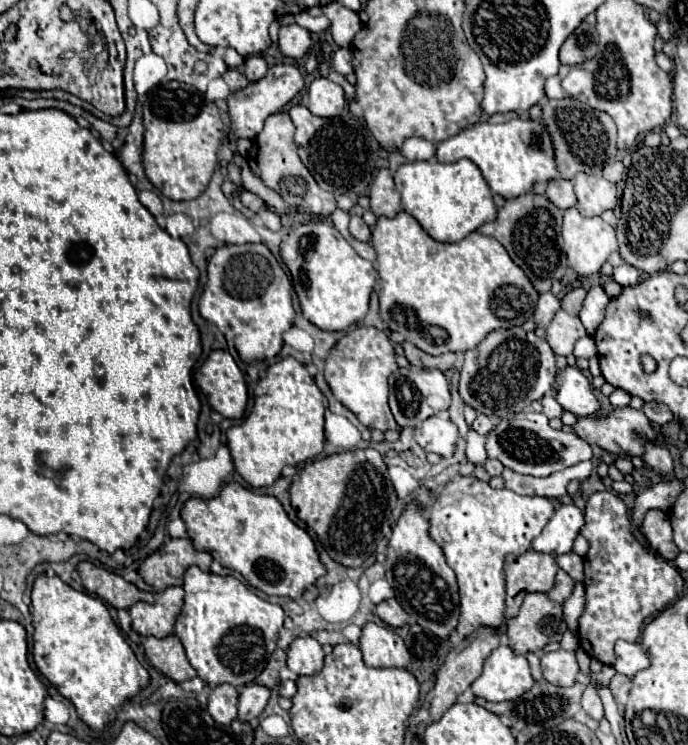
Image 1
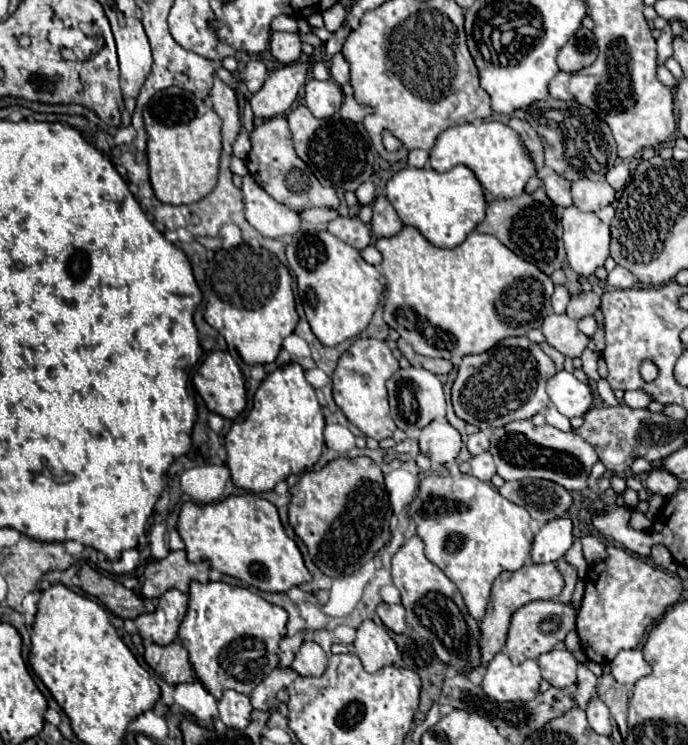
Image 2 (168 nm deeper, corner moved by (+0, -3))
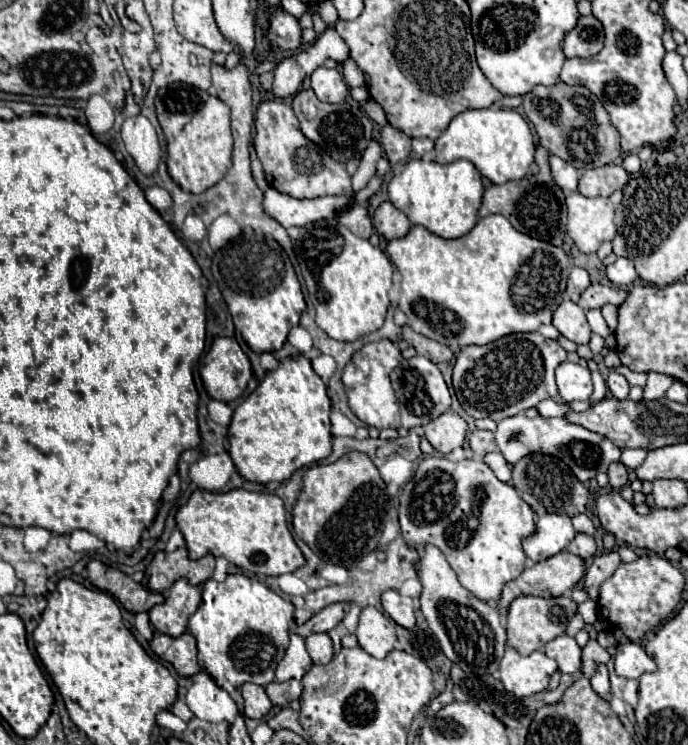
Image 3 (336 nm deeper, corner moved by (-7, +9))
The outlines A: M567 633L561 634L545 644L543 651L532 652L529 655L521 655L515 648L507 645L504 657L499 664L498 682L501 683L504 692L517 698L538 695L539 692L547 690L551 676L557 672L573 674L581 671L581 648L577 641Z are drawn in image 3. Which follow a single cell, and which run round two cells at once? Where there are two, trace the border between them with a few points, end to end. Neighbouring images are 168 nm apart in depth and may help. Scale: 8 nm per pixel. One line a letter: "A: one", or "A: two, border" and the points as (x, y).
A: two, border (542, 651), (557, 664), (559, 669)

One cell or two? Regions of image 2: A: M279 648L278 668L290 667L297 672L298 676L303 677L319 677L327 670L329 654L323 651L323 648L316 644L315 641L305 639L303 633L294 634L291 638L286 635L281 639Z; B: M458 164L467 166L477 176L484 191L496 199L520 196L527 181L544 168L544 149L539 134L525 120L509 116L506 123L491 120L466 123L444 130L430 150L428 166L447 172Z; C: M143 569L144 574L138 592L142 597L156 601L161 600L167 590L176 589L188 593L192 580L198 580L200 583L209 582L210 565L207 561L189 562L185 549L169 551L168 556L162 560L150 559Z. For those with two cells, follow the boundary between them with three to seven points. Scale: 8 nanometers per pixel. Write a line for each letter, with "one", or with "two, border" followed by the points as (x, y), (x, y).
A: two, border (305, 639), (294, 654), (294, 658), (289, 664), (290, 666)
B: two, border (506, 122), (519, 134), (537, 171)
C: one

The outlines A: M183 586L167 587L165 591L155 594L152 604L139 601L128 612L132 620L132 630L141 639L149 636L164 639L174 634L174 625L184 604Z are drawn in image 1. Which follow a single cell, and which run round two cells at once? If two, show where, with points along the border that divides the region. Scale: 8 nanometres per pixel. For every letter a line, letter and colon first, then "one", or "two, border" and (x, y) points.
A: one

